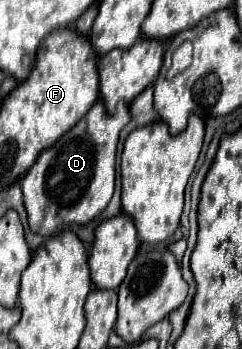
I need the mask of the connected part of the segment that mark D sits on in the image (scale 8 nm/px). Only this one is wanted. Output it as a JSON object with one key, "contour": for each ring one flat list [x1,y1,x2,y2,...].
{"contour":[[96,102,68,134,64,134,52,148,38,156,36,164,22,180,28,224,34,234,50,236,64,224,86,226,108,206,116,178,114,166,118,134,128,124,128,120,128,104,120,102,116,112,108,114,104,104]]}

